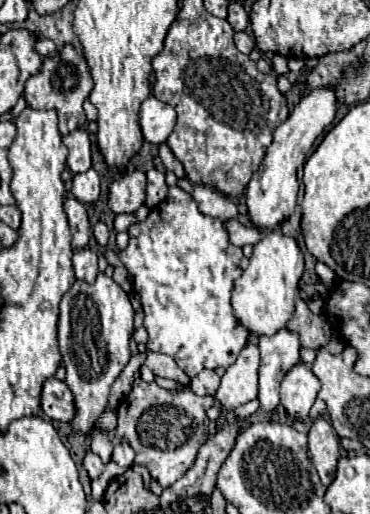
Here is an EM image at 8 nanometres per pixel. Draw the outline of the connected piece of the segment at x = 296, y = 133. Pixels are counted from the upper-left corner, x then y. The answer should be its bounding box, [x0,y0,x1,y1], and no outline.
[246,88,338,230]

